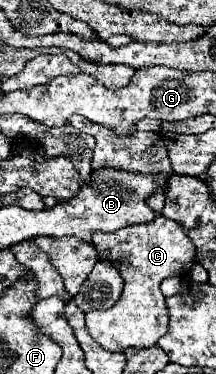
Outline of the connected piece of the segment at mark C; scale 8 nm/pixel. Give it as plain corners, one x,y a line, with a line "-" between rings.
158,215
150,223
126,225
114,233
94,233
92,241
96,243
98,255
108,257
124,277
124,291
112,309
86,313
88,333
100,347
114,353
122,353
126,347
140,349
156,345
168,327
168,311
160,283
166,277
183,277
188,273
194,263
192,239
180,229
178,221

